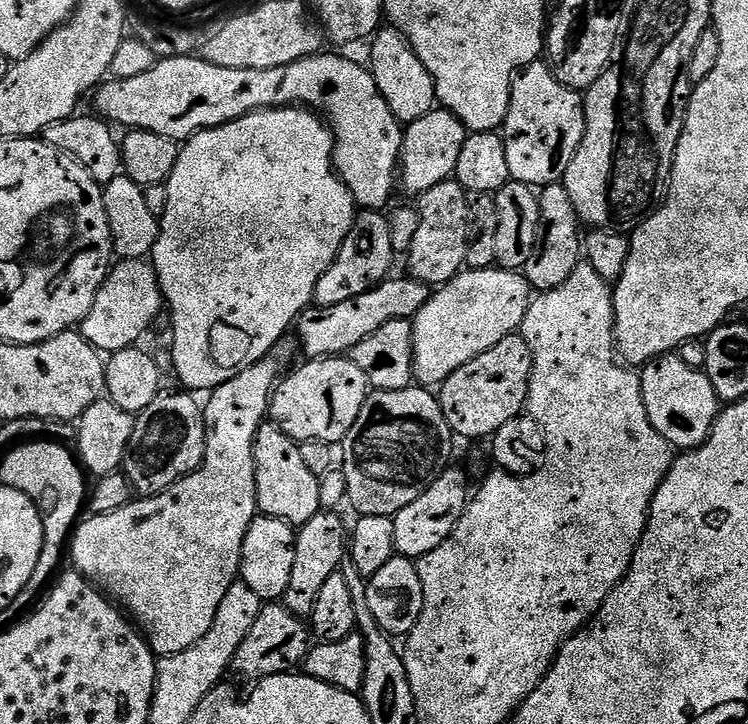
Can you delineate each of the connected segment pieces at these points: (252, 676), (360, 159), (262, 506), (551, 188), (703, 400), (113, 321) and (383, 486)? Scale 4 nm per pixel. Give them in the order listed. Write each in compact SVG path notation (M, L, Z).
M268 602L261 607L258 622L246 634L246 642L238 646L232 659L231 671L245 676L251 682L265 680L268 676L277 676L283 672L291 672L303 665L310 647L310 628L301 617L285 608L283 603Z
M177 54L169 60L157 59L152 68L128 80L109 79L99 85L95 111L113 125L121 124L124 130L153 132L177 142L187 141L189 136L217 128L265 108L287 108L303 106L309 110L320 110L324 104L323 119L332 130L332 163L336 175L347 186L357 205L364 210L380 210L398 188L398 169L404 128L394 118L378 82L374 82L371 71L344 56L307 56L290 66L274 66L270 70L230 70L226 66L214 66L210 61L196 56Z
M266 422L258 430L254 442L254 470L256 471L256 507L263 515L282 518L287 524L299 526L310 522L322 511L320 504L321 477L310 474L302 450L274 423Z
M563 183L545 184L539 189L540 217L538 218L538 234L534 242L534 254L530 254L530 262L522 270L537 293L549 292L570 274L582 262L582 221L574 210L574 202L570 202L570 194Z
M678 354L660 356L639 369L642 402L650 418L650 426L670 442L676 450L695 450L708 440L716 417L722 411L722 402L710 386L707 374L694 366L686 366Z
M147 259L120 260L108 271L98 298L94 298L94 306L90 306L90 314L78 325L78 331L97 352L111 354L139 345L165 308L164 295L160 293L160 283L151 263Z
M409 386L402 390L390 390L389 392L373 391L366 398L354 426L350 426L350 430L344 435L342 441L342 449L344 448L344 484L348 487L348 500L352 503L353 510L360 516L391 517L397 516L402 510L406 510L406 506L410 506L410 502L414 502L414 498L422 498L422 494L426 494L426 490L430 490L430 486L434 486L434 482L438 482L440 475L450 467L451 460L448 459L452 456L452 440L454 441L452 427L448 425L442 414L439 399L429 389L423 386Z

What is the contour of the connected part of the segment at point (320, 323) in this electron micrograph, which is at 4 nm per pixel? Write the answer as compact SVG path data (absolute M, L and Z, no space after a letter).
M389 278L377 288L370 289L366 294L358 294L358 298L350 298L350 302L338 302L338 306L317 308L310 306L298 321L298 344L303 355L308 358L340 358L351 353L362 338L370 338L374 330L382 330L386 322L395 320L412 320L428 302L429 285L421 280L405 278L395 280Z

